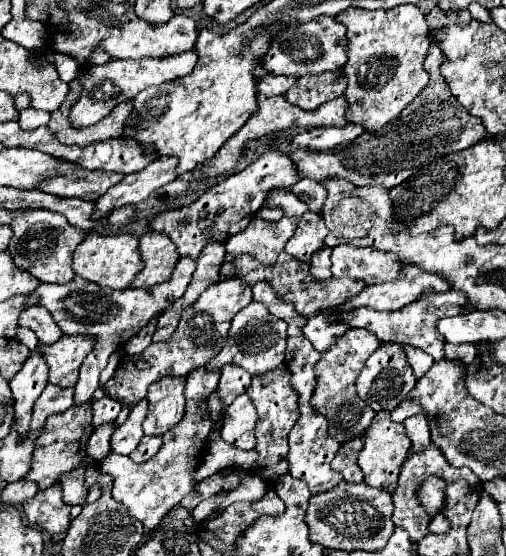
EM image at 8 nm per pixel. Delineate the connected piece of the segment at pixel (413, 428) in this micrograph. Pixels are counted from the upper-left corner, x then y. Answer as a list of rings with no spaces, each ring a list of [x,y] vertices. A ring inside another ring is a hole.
[[[419,413],[419,415],[413,415],[409,419],[403,421],[405,429],[407,429],[407,435],[411,439],[411,451],[421,451],[423,447],[427,447],[427,443],[431,443],[429,439],[429,427],[427,427],[427,413]]]

